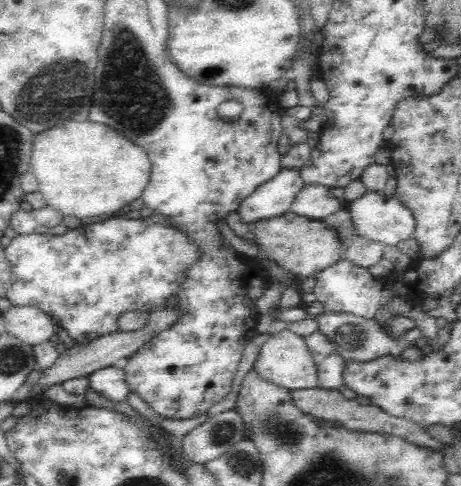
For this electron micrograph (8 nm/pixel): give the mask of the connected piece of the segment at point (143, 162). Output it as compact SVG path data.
M68 120L60 126L38 131L33 140L29 162L29 170L39 182L37 194L45 198L48 206L64 215L74 215L80 219L103 214L114 216L114 212L139 198L148 184L149 168L148 157L139 146L130 140L124 140L116 130L108 128L106 124L96 124L90 120Z

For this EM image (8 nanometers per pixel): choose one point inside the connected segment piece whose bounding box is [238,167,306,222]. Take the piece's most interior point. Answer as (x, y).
(275, 196)

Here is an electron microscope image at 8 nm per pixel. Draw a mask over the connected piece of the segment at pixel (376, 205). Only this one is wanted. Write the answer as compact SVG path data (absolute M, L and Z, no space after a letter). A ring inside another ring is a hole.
M366 191L362 196L345 202L344 208L349 212L353 227L358 235L376 240L384 245L397 246L401 241L412 237L414 217L412 213L393 195L384 191Z

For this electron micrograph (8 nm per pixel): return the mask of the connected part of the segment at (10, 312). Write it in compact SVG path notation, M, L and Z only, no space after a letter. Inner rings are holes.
M12 305L2 315L5 330L28 344L38 344L55 334L52 316L34 305Z

